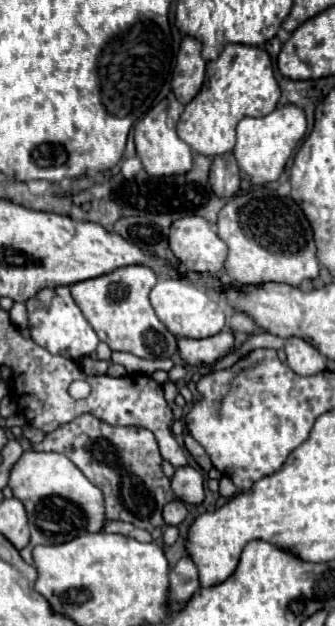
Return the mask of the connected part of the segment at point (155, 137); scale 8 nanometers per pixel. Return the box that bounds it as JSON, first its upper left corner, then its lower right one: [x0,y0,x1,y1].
[133,96,193,176]

